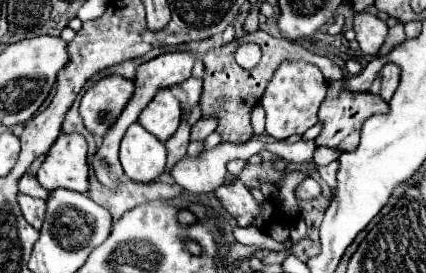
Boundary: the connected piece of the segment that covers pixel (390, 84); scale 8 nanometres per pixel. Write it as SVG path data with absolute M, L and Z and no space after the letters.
M387 63L381 71L379 71L379 75L377 75L377 79L373 81L373 85L371 85L371 93L377 93L377 95L381 95L385 101L389 101L391 97L393 97L393 93L395 93L395 89L397 89L397 85L399 85L399 73L401 73L401 69L395 65L395 63Z

